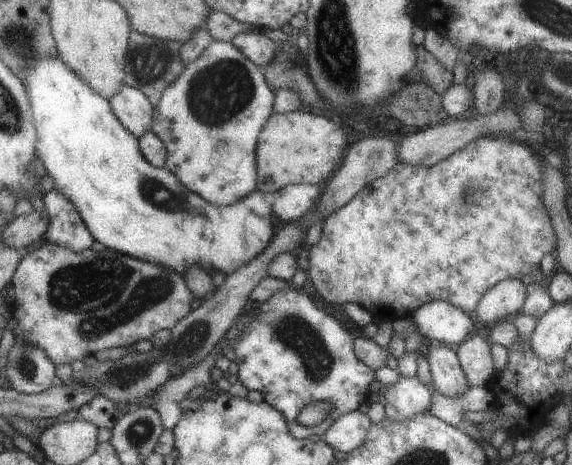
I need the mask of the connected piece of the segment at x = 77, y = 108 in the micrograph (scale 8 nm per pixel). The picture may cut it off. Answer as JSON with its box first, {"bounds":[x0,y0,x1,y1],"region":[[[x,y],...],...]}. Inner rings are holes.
{"bounds":[23,55,272,276],"region":[[[45,55],[44,57],[37,57],[27,62],[23,69],[24,87],[26,87],[26,97],[28,97],[28,105],[30,105],[30,117],[35,127],[35,157],[40,159],[42,167],[46,170],[46,174],[60,193],[67,197],[67,200],[74,206],[78,212],[80,219],[84,222],[86,229],[93,237],[93,241],[98,241],[100,245],[112,251],[121,253],[122,255],[130,255],[136,259],[150,262],[166,269],[172,270],[177,274],[182,275],[190,266],[197,266],[205,272],[220,271],[225,276],[235,272],[239,267],[252,261],[256,256],[259,256],[264,248],[270,243],[272,237],[272,210],[270,199],[266,197],[261,191],[254,191],[246,194],[243,198],[228,204],[227,206],[219,206],[211,204],[209,201],[204,201],[199,195],[188,191],[167,169],[163,167],[150,165],[140,153],[137,138],[135,138],[127,129],[124,129],[120,122],[114,117],[110,109],[108,100],[100,97],[94,90],[91,90],[86,82],[81,77],[76,77],[60,59]]]}

